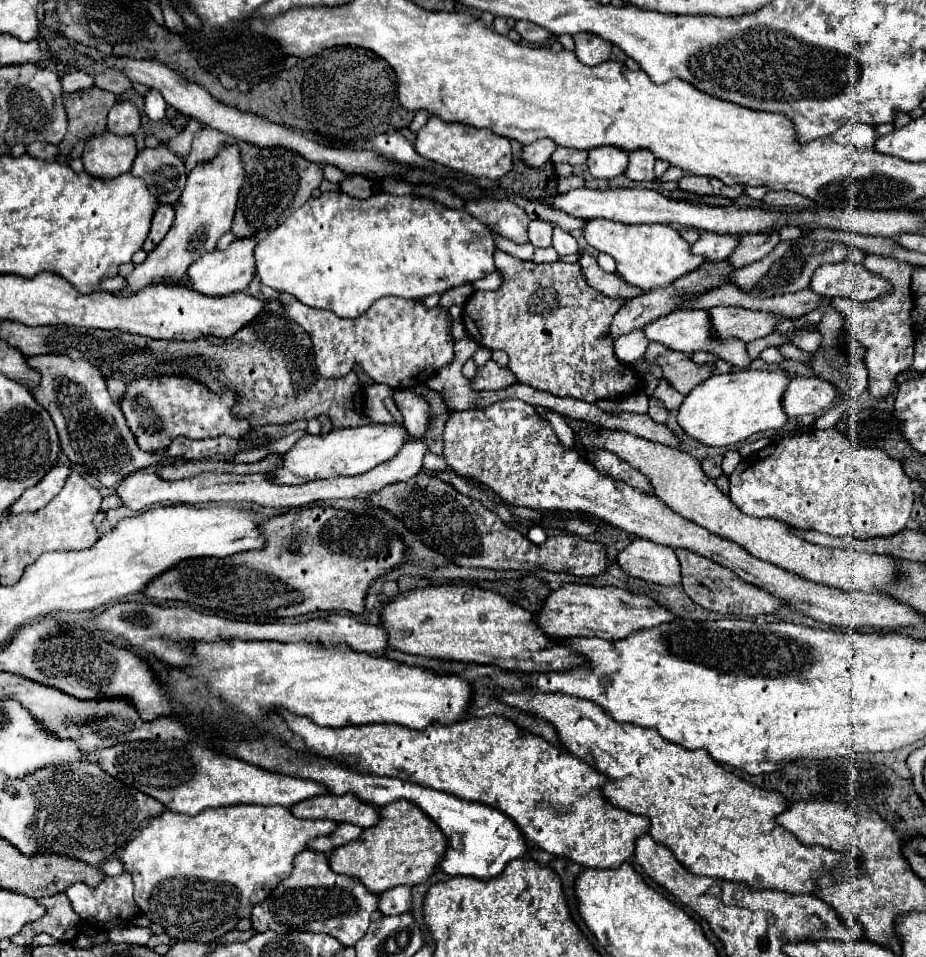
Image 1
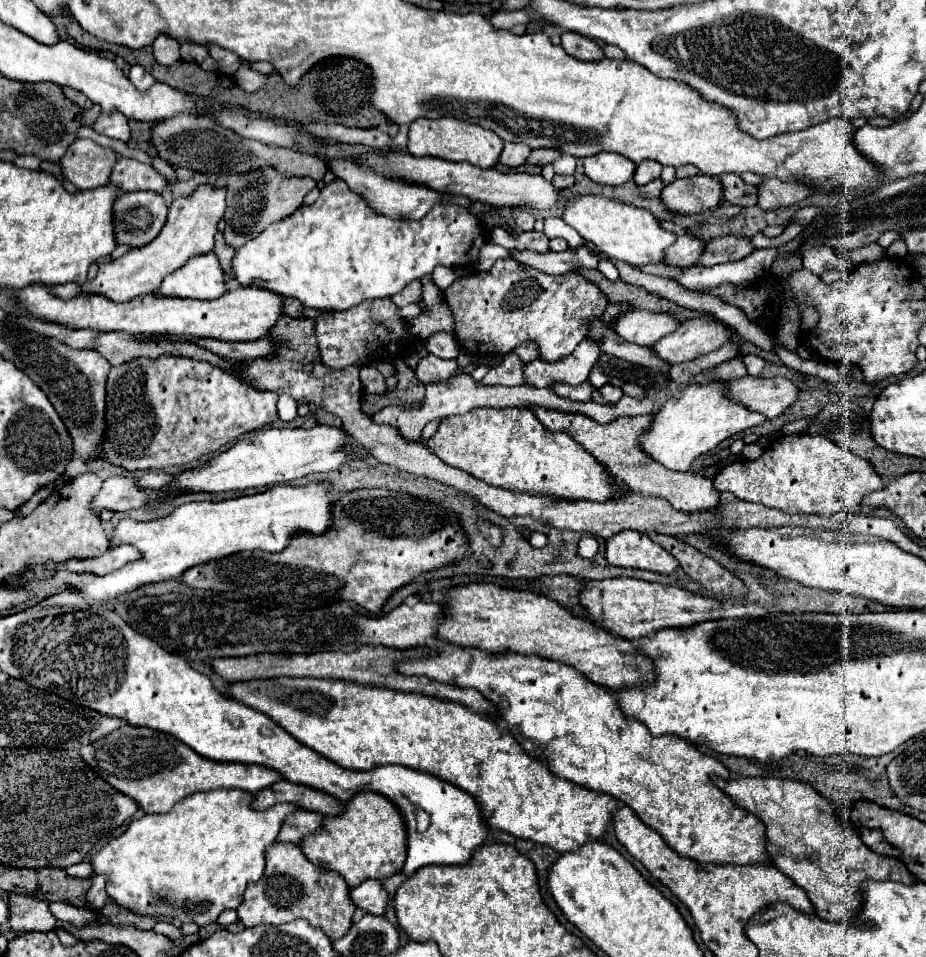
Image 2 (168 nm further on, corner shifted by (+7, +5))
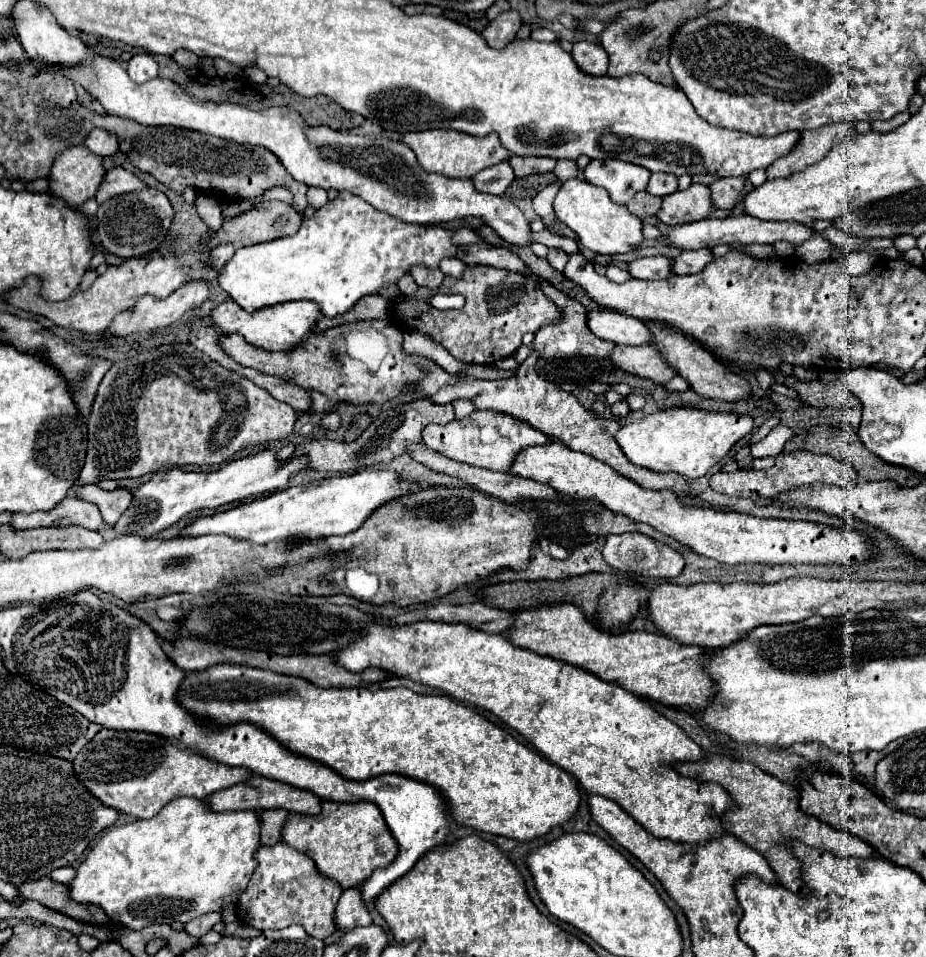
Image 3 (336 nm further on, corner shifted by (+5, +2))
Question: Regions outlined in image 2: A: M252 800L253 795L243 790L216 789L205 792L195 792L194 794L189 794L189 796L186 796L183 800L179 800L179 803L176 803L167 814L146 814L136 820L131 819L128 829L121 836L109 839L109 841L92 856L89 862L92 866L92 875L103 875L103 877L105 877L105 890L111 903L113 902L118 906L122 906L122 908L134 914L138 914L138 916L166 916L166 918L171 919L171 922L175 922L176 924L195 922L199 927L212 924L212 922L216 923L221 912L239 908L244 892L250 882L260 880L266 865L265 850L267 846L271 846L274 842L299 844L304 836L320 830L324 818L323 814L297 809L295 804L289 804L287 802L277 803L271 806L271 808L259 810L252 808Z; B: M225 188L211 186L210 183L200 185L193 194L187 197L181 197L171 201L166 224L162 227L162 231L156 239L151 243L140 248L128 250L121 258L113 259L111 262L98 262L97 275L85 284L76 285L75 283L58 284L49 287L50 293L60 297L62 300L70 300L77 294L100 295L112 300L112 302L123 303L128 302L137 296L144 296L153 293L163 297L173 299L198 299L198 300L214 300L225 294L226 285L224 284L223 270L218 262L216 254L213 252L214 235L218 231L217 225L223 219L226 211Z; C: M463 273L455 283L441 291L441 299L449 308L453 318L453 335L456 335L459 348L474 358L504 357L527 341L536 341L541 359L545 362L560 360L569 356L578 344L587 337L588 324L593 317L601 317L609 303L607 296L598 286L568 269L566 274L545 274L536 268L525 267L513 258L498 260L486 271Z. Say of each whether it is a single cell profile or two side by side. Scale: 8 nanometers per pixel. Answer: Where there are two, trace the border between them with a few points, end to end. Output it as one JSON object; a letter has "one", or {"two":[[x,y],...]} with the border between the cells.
{"A":{"two":[[297,809],[292,811],[281,822],[275,838],[277,841]]},"B":{"two":[[212,251],[206,254],[194,255],[183,266],[171,271],[159,283],[153,293]]},"C":"one"}

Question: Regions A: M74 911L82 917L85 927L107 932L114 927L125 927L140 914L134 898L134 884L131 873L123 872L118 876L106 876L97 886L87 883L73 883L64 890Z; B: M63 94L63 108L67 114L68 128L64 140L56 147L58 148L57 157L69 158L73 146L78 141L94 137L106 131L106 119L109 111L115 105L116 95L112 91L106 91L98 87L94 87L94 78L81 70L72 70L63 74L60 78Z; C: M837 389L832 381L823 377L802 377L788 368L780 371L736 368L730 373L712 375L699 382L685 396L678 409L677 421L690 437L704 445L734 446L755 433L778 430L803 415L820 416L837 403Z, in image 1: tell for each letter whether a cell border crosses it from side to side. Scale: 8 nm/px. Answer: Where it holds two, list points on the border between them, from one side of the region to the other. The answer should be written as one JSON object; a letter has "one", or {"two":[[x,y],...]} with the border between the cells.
{"A":"one","B":{"two":[[93,87],[90,86],[86,89],[64,93]]},"C":{"two":[[800,376],[797,376],[787,386],[783,396],[782,406],[791,419]]}}

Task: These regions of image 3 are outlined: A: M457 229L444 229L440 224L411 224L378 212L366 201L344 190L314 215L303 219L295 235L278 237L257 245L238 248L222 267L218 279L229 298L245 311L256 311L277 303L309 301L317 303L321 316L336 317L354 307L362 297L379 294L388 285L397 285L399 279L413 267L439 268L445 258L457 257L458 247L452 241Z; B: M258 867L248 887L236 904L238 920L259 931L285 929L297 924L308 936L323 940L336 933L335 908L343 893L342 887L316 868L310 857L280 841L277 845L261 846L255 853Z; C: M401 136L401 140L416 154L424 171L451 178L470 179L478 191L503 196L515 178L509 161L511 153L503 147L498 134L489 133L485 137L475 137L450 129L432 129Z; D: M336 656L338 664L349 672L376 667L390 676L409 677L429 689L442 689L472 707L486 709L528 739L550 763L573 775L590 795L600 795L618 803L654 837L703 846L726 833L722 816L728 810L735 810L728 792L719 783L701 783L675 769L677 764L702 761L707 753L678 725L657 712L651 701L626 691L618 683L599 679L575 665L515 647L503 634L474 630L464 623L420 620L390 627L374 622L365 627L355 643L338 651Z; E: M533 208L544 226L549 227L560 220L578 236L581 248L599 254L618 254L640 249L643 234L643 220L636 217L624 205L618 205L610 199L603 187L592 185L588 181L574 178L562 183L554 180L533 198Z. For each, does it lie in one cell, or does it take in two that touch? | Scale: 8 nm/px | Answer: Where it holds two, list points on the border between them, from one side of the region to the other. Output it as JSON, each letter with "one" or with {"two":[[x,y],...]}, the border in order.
{"A":"one","B":"one","C":{"two":[[508,159],[504,158],[480,170],[471,180]]},"D":"one","E":{"two":[[562,183],[552,201],[552,208],[557,219]]}}

